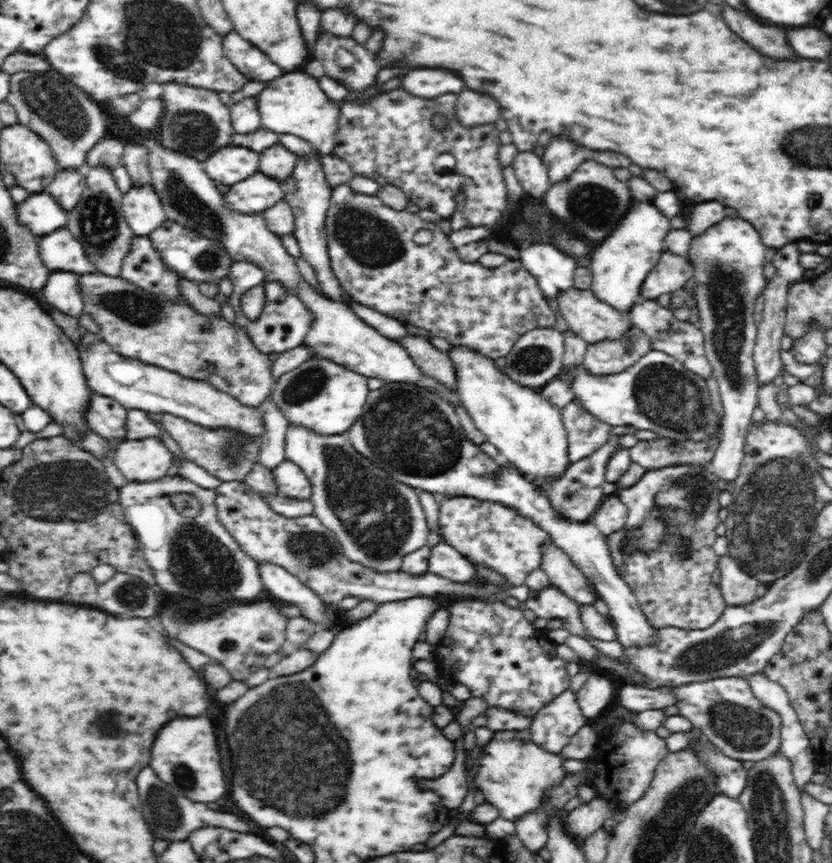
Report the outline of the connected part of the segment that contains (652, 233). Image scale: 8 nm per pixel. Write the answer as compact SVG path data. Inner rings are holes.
M633 199L622 222L606 240L594 245L595 250L590 254L593 276L590 290L594 295L627 316L628 310L641 300L642 282L666 251L665 238L670 230L670 219L658 210L654 201L636 202Z

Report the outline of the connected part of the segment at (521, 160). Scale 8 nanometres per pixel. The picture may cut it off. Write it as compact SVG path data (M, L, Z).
M532 151L519 152L512 162L514 174L522 185L523 192L542 197L552 186L542 158Z

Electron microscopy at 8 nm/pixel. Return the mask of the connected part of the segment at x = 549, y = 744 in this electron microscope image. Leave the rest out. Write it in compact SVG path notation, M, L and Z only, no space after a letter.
M569 687L536 712L529 731L538 746L558 754L570 744L570 738L586 724L586 720L578 706L576 693Z

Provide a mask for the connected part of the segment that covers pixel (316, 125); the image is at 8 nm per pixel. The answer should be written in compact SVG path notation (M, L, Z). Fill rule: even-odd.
M302 70L286 74L276 78L270 82L267 88L264 88L260 94L257 95L257 109L260 113L261 127L266 130L271 130L278 134L295 134L304 140L307 140L311 146L321 156L327 156L334 151L334 141L340 126L340 106L338 101L330 100L320 89L319 80L305 74Z

